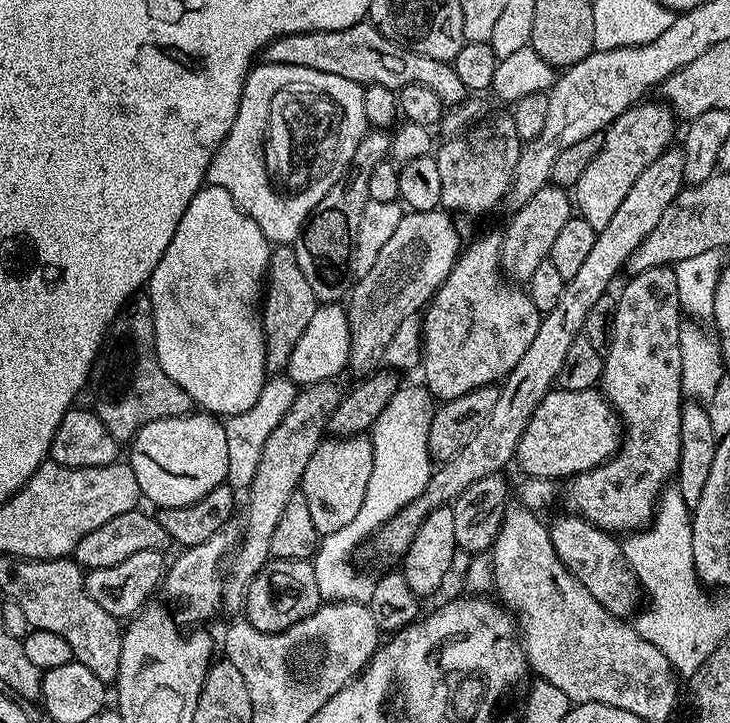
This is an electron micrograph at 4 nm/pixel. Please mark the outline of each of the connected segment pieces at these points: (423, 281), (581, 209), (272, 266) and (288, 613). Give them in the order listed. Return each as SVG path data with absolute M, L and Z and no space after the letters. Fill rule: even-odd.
M444 210L405 211L394 234L386 246L382 246L374 266L370 266L370 274L359 277L351 285L346 300L351 370L367 373L373 367L371 364L383 357L386 342L394 338L394 330L398 330L406 318L416 316L440 288L462 251L460 232L451 219L455 220Z
M641 102L627 108L618 118L604 129L604 141L594 154L590 166L582 170L582 178L574 186L574 208L580 217L594 229L602 229L610 217L622 206L622 198L630 194L630 186L638 182L638 174L654 162L663 152L667 152L676 136L678 117L667 103L648 104ZM576 192L576 196L575 196Z
M276 246L271 249L266 273L266 291L262 296L262 323L264 325L264 349L266 350L266 369L269 373L280 374L290 362L290 353L298 338L302 338L302 330L310 323L310 317L318 307L314 290L306 283L298 267L296 249L292 246Z
M269 559L262 571L248 583L248 593L244 596L243 619L254 630L281 632L314 614L322 601L318 594L318 582L314 582L314 566L311 560Z

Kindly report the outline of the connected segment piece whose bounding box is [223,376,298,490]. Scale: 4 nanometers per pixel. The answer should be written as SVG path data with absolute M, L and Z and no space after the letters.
M274 376L267 379L258 396L249 410L242 414L227 417L223 423L226 430L226 448L229 451L229 465L227 466L226 482L237 490L246 490L252 484L257 472L258 462L261 460L262 448L266 438L273 432L278 422L285 416L286 411L293 404L298 388L286 376Z

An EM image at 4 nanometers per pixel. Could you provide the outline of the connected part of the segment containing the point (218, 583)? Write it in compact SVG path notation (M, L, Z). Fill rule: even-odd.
M225 530L214 534L210 542L202 542L193 548L185 548L179 554L176 561L171 561L167 569L163 591L168 591L170 599L176 603L174 612L181 621L188 624L196 624L199 620L208 620L222 608L222 597L224 594L224 582L222 579L222 568L220 572L220 559L228 552L228 547L232 544L231 531Z

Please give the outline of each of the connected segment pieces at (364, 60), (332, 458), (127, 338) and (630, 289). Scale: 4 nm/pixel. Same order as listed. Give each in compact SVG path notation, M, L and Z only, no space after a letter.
M361 22L342 30L314 30L279 36L264 48L262 60L266 64L306 66L306 70L338 74L338 78L350 78L350 82L361 86L377 84L399 90L411 84L424 85L438 96L444 106L463 105L466 96L466 89L449 61L426 58L426 54L403 48L386 38L370 22Z
M367 435L325 438L320 441L310 462L306 462L306 470L300 475L298 490L306 498L306 507L310 509L314 530L321 537L334 534L334 530L342 530L342 526L350 526L350 522L354 522L358 509L362 506L362 498L366 498L366 486L370 486L370 473L373 471L374 450Z
M140 294L129 300L120 315L112 319L86 388L89 393L92 391L92 411L102 418L102 426L106 426L118 442L131 441L139 428L146 426L146 422L187 416L193 411L190 394L172 381L156 357L152 301L147 295Z
M672 266L663 268L651 268L650 270L642 270L642 274L631 277L627 281L629 284L625 286L621 292L618 292L616 302L616 313L614 314L614 322L612 323L612 340L608 343L608 351L603 353L604 357L604 374L600 377L599 387L604 393L604 397L608 399L608 403L612 406L612 411L620 417L622 421L622 439L620 447L616 455L612 456L604 464L599 464L596 468L591 468L589 472L577 472L575 476L567 481L568 484L562 488L562 496L564 492L564 504L569 513L581 516L583 520L589 520L592 524L597 524L604 531L613 534L631 534L638 532L642 528L647 528L652 522L653 516L656 514L656 506L660 499L661 492L664 491L666 485L675 477L676 467L680 461L680 410L682 407L682 393L680 391L680 383L682 382L682 350L678 342L678 334L682 323L682 309L678 296L677 279L675 278L675 270Z

